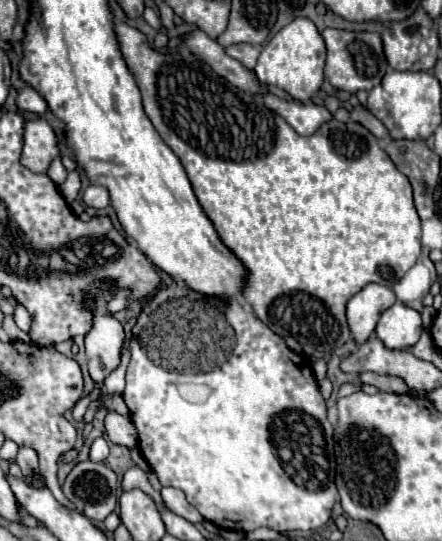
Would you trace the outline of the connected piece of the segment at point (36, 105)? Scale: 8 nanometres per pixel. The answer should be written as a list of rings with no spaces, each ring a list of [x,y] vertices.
[[[22,88],[16,96],[16,106],[20,112],[30,112],[36,116],[42,116],[48,112],[48,106],[44,102],[44,98],[34,90],[34,88]]]

